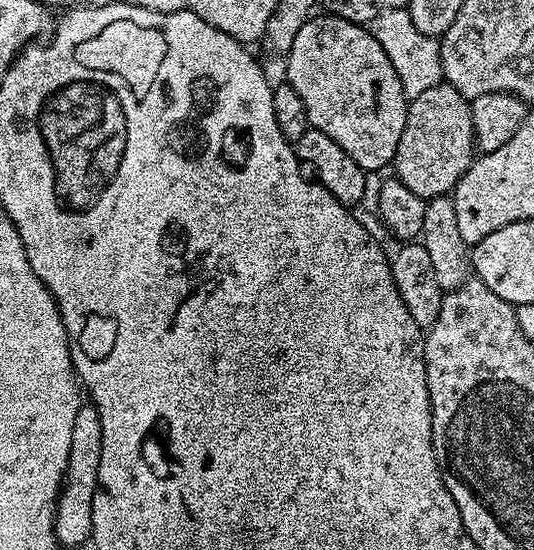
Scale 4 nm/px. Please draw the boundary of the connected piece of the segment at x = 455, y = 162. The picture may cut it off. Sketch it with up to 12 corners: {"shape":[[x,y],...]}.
{"shape":[[442,82],[408,101],[391,168],[426,202],[474,159],[469,100]]}

